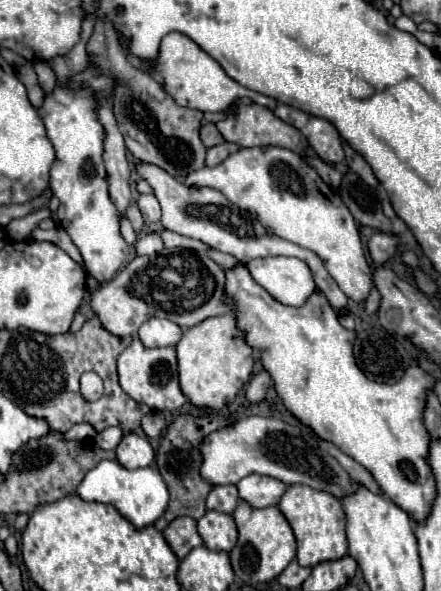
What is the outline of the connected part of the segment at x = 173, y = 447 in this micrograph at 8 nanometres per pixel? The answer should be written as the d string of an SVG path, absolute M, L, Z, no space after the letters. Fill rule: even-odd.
M180 414L176 416L158 446L156 452L156 464L158 464L158 472L162 474L164 482L168 484L168 492L170 492L170 504L168 510L164 512L164 516L154 524L156 530L164 530L174 518L178 516L192 516L192 518L202 518L206 512L206 496L212 490L212 484L206 482L200 474L200 464L202 464L202 454L200 454L200 444L202 440L222 428L228 428L230 424L234 424L236 418L224 418L220 414L210 414L210 416L190 416L190 414Z

